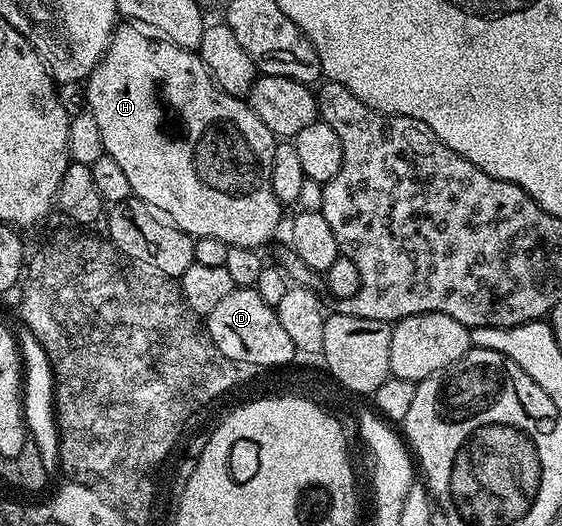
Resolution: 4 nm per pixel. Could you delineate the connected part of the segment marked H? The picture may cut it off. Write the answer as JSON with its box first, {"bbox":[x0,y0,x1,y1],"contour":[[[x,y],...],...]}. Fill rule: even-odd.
{"bbox":[86,25,282,249],"contour":[[[136,25],[117,26],[112,33],[112,40],[108,43],[106,53],[100,58],[98,65],[90,72],[86,80],[86,107],[91,111],[94,121],[98,121],[104,154],[114,157],[114,161],[118,161],[118,165],[126,172],[135,198],[149,203],[155,211],[159,211],[161,215],[183,229],[187,235],[196,239],[218,237],[218,241],[226,241],[229,247],[255,247],[257,249],[263,248],[263,243],[271,241],[272,234],[275,233],[276,226],[280,223],[280,211],[282,211],[282,205],[278,197],[274,197],[274,189],[270,185],[270,169],[274,161],[277,136],[273,135],[270,129],[266,129],[262,121],[258,121],[258,117],[243,98],[226,93],[212,80],[212,75],[196,51],[188,51],[184,47],[169,43],[163,37],[150,37],[147,30]]]}

